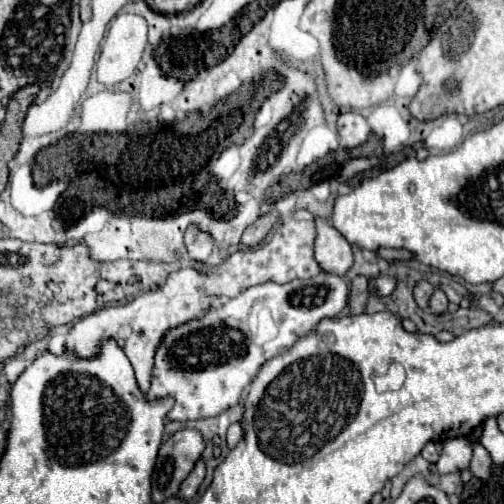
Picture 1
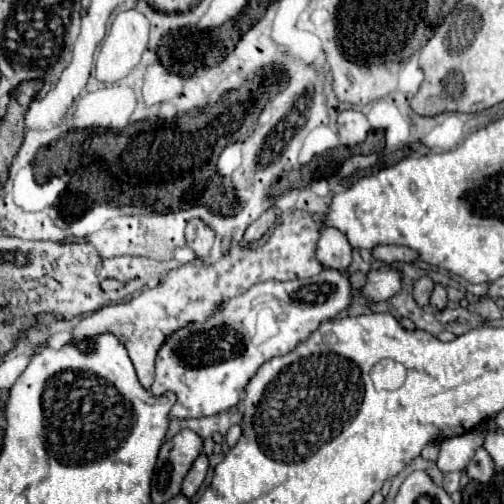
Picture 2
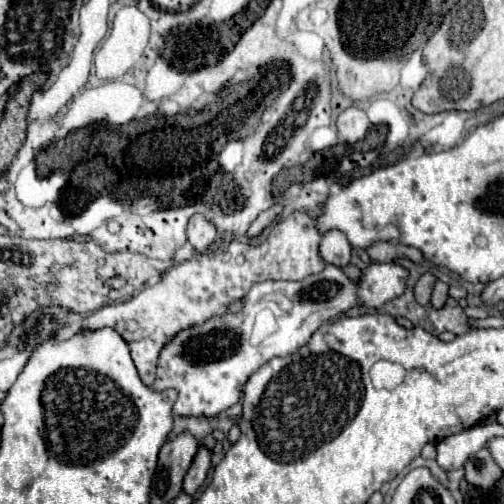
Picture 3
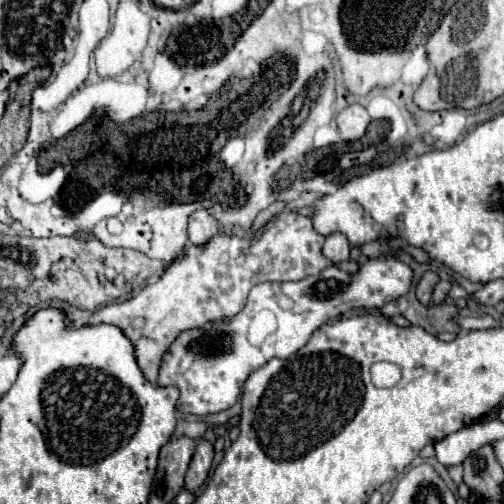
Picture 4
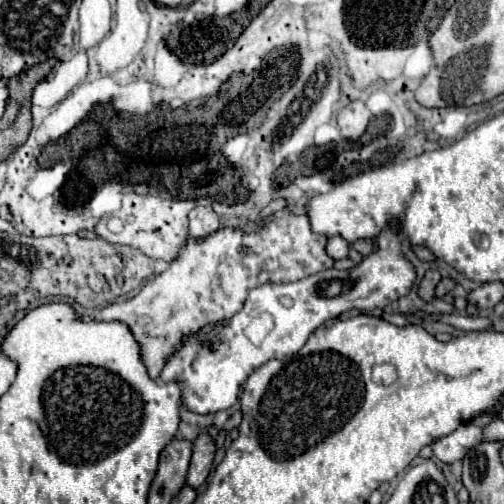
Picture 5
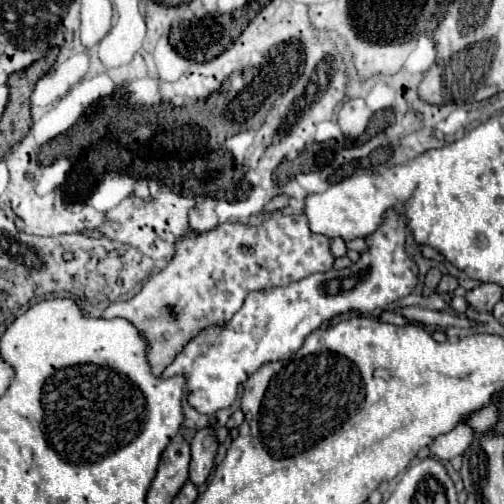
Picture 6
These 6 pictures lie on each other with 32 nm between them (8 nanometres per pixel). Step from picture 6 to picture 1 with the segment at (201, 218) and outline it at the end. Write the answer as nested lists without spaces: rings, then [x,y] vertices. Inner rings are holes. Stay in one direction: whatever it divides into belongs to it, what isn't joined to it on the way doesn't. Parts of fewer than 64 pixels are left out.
[[[188,228],[188,234],[184,238],[186,250],[194,262],[206,264],[212,254],[212,238],[206,232],[200,232],[198,228]]]

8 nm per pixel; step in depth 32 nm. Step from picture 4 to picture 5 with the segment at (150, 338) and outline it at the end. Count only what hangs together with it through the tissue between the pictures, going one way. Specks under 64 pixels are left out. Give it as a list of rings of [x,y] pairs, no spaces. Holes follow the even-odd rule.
[[[284,214],[264,222],[264,228],[252,234],[242,234],[232,228],[222,228],[208,240],[188,240],[180,256],[170,262],[168,270],[148,282],[140,294],[130,300],[108,304],[94,320],[116,320],[130,328],[140,346],[140,358],[152,380],[164,366],[164,360],[180,344],[188,332],[198,332],[204,324],[214,324],[232,318],[242,310],[248,290],[264,282],[296,282],[304,276],[332,268],[334,260],[326,254],[326,236],[314,234],[308,216]]]

